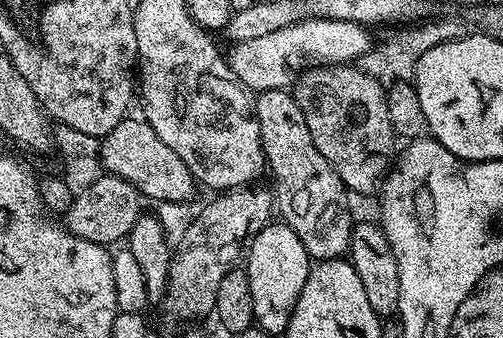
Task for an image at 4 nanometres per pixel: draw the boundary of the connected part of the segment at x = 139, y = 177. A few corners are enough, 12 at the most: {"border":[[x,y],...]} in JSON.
{"border":[[144,118],[101,140],[108,175],[142,197],[181,204],[195,181]]}

